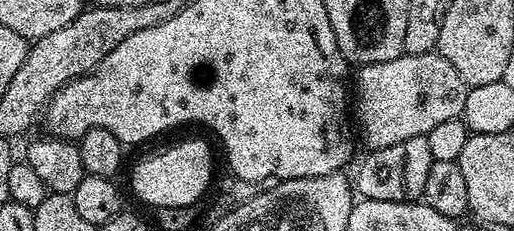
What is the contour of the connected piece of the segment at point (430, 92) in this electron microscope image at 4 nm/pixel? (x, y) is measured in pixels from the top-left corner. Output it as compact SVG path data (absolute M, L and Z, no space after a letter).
M435 51L422 54L407 54L403 53L402 56L397 57L396 60L384 61L381 64L372 64L361 67L358 71L356 78L356 108L354 107L354 118L356 121L356 128L358 131L359 139L365 144L365 149L379 150L380 148L392 147L394 144L400 144L403 140L425 137L428 132L443 121L452 120L461 117L464 108L464 100L467 99L468 87L466 82L460 79L460 74L456 71L456 68L452 67L452 64L446 57Z

